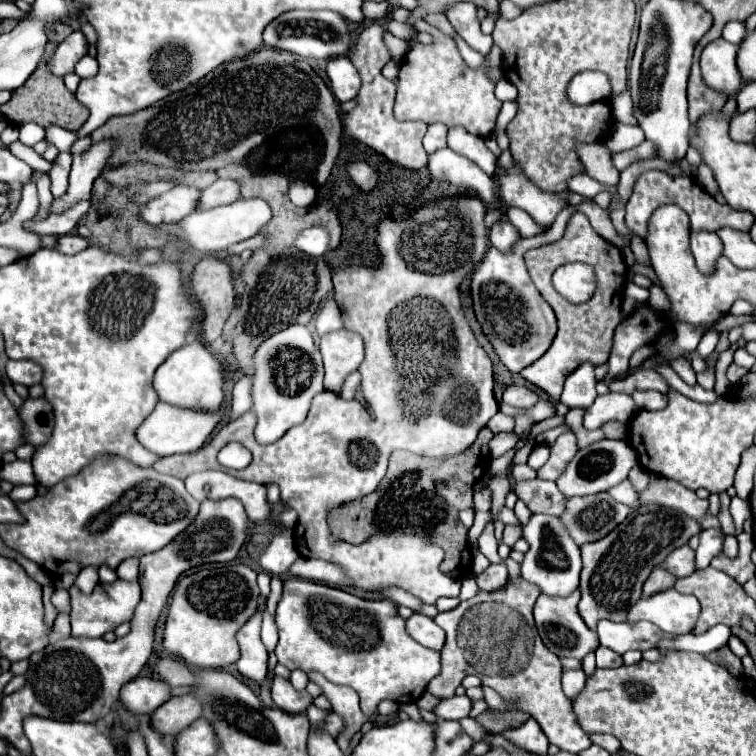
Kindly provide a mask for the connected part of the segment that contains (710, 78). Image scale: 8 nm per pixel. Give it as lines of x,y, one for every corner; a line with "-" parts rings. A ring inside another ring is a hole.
719,38
705,46
701,54
701,72
707,86
733,94
741,86
741,74
737,70
737,50
739,46
729,44

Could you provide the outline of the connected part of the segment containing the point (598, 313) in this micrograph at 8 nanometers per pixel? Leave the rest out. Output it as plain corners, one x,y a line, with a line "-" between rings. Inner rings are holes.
573,214
561,240
527,250
525,264
529,268
533,284
537,286
541,296
549,302
549,306
555,310
555,316
559,320
559,332
553,340
551,348
537,362
527,366
521,372
521,376
527,378
531,384
539,386
541,390
545,390
549,394
549,398
553,402
557,402
561,396
563,382
565,382
567,374
571,374
583,362
593,362
595,366
607,362
611,346
613,346
613,332
621,322
621,302
623,302
623,286
625,286
625,278
627,278
627,266
625,266
621,250
617,246
605,242
589,226
589,218
585,218
585,214
-
567,262
591,264
597,274
597,292
585,304
567,302
565,298
557,296
557,290
551,284
551,276
557,270
557,266
563,266

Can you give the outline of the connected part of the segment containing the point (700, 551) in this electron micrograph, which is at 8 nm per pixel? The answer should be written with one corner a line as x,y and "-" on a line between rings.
717,528
701,532
701,542
699,542
699,548
697,548
697,570
707,568
709,562
717,554
721,554
723,542
725,542
725,534
721,530
717,530

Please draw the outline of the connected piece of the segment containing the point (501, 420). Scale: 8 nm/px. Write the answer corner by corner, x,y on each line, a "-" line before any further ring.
497,412
489,422
487,422
489,430
493,434
499,434
499,432
511,432
513,430
513,418
511,416
505,416
503,412

